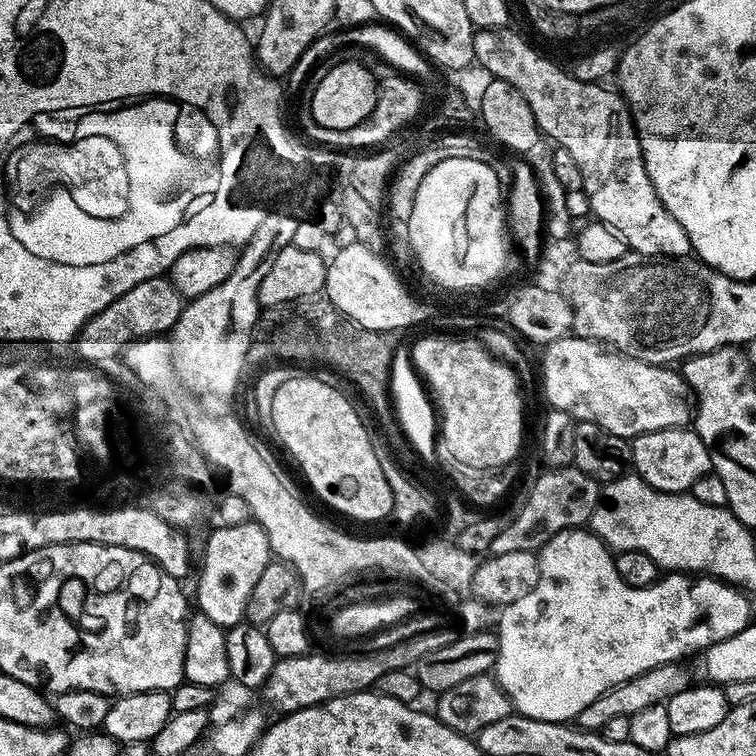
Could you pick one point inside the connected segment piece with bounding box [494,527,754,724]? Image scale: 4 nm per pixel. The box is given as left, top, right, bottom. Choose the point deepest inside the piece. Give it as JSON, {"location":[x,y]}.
{"location":[581,631]}

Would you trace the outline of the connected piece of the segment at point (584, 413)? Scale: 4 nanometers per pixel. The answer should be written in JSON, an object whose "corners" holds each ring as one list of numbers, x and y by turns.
{"corners":[[575,334,558,338,553,344,547,345,543,352,544,396,549,400,547,403,570,414,575,421,589,420,610,430,610,434,631,438,654,430,683,428,693,419,692,390,675,367,632,360,628,356,621,356,615,350,609,350,605,345,594,340,584,340]]}

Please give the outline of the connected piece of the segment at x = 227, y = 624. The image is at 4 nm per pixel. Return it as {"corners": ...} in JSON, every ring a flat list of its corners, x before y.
{"corners":[[251,518,238,526,212,528,209,533,204,544,204,561,200,564,200,585,196,588,194,604,202,614,206,614,206,618,210,618,210,622,227,630,244,620,250,590,254,590,274,553,266,530]]}

